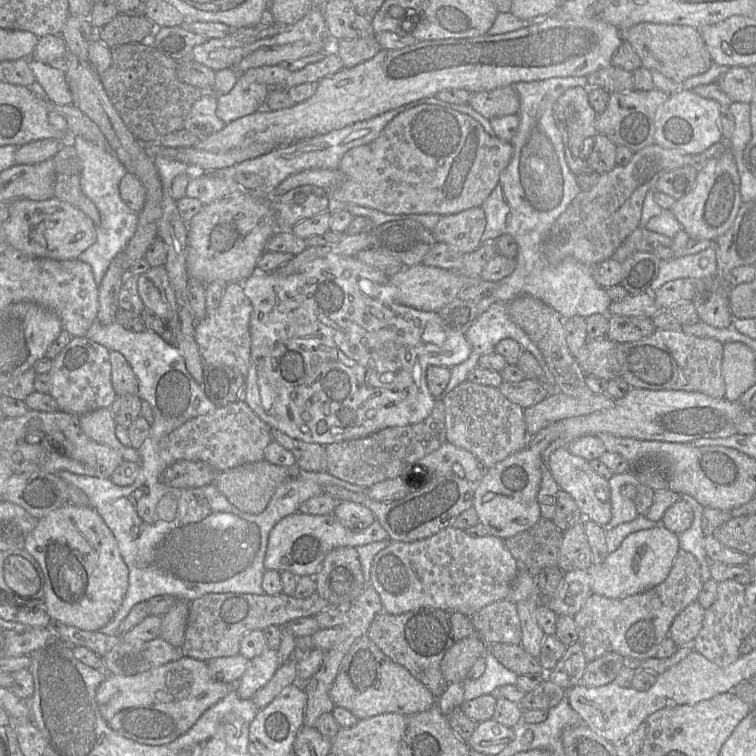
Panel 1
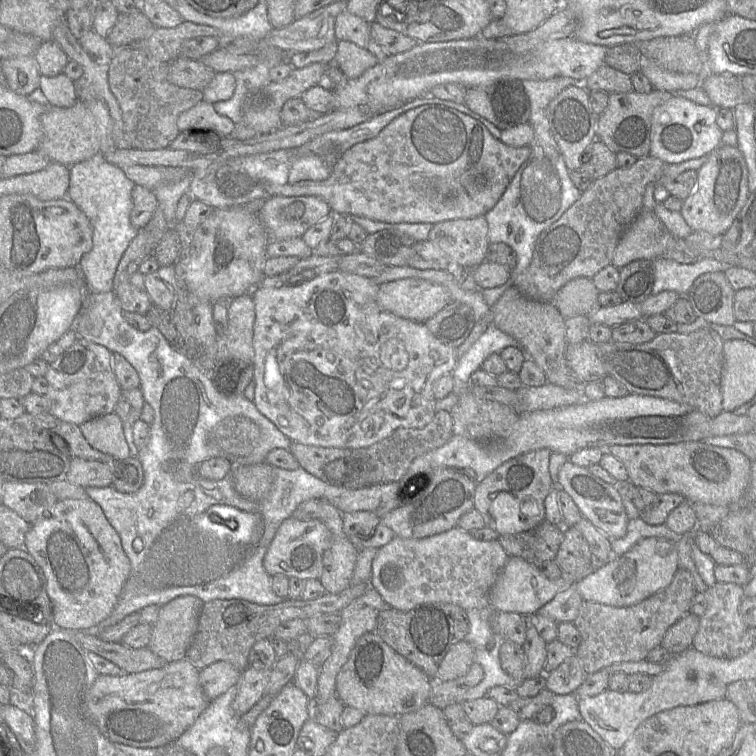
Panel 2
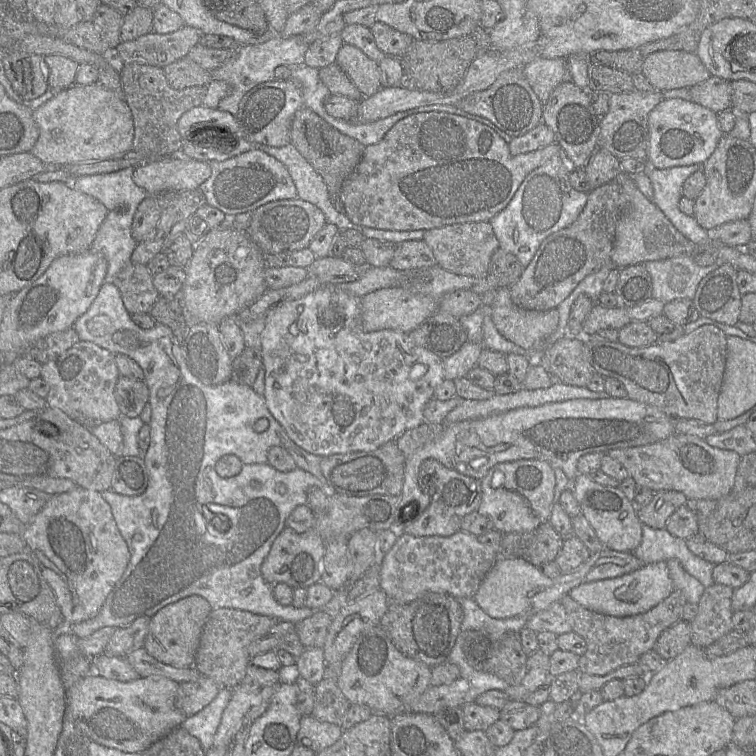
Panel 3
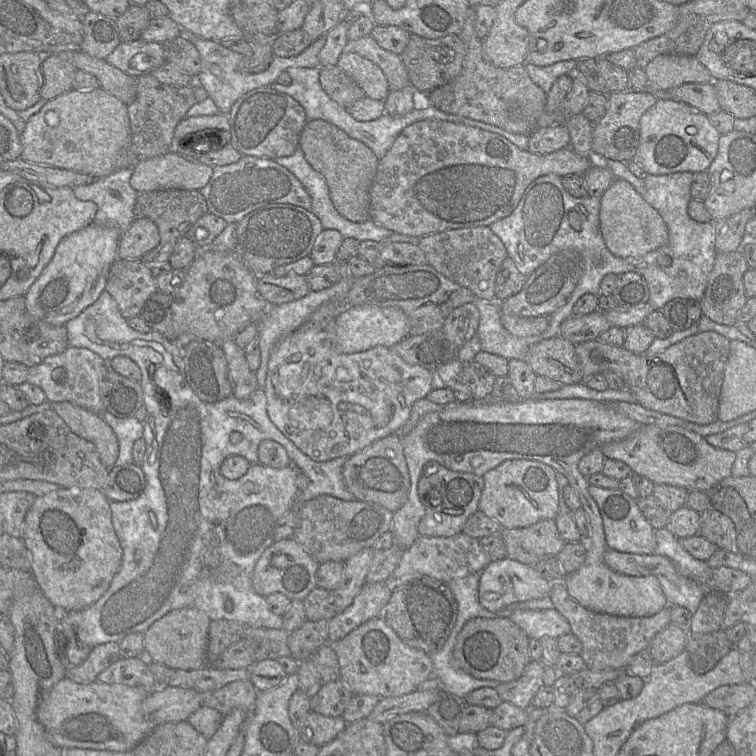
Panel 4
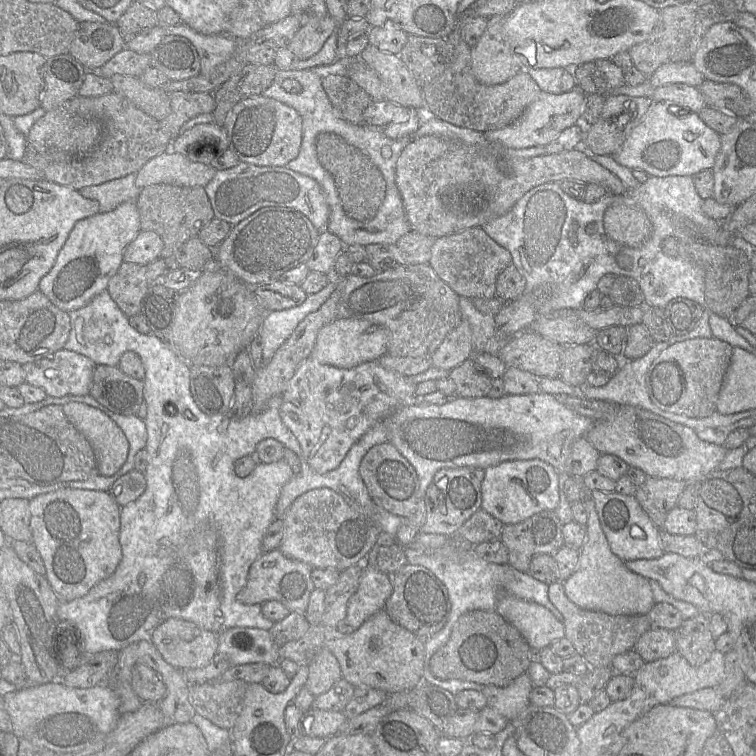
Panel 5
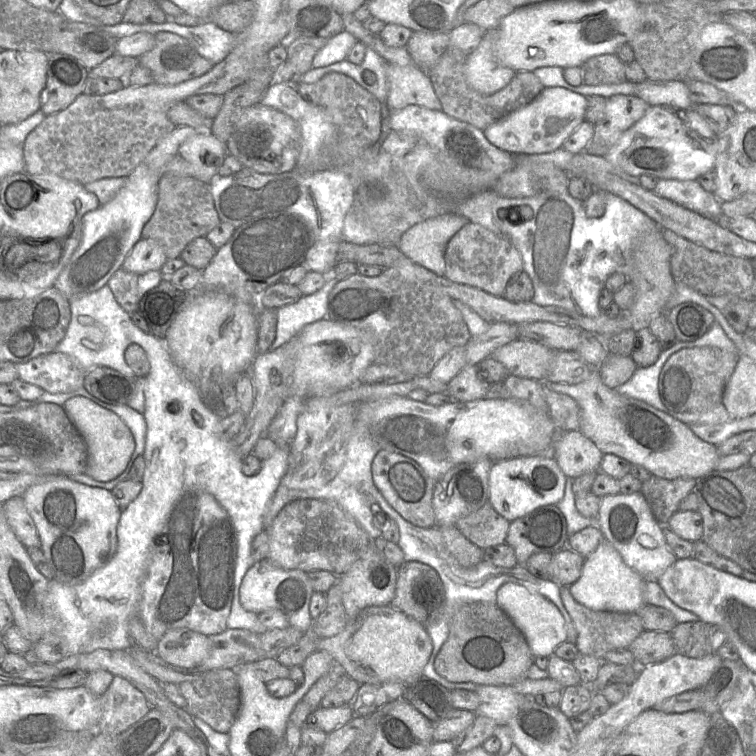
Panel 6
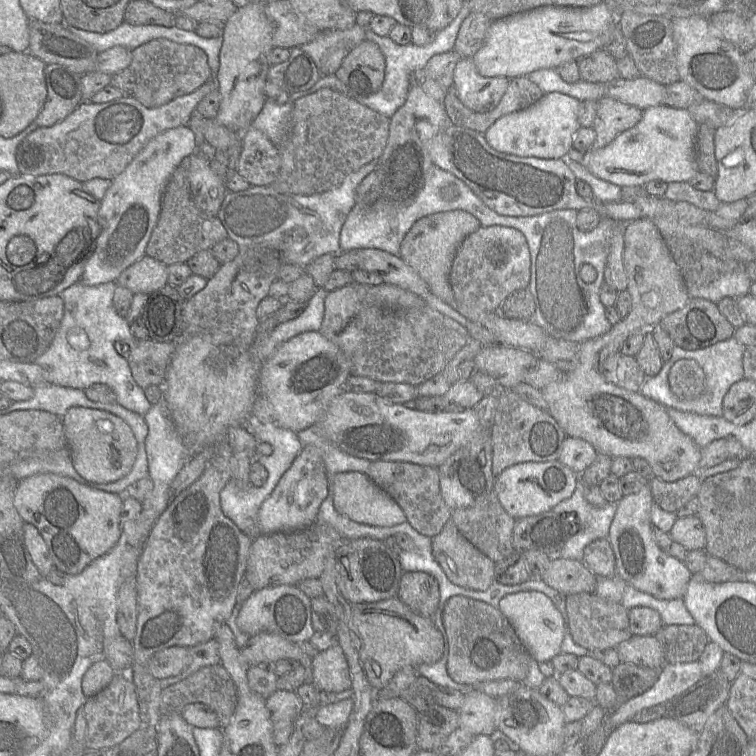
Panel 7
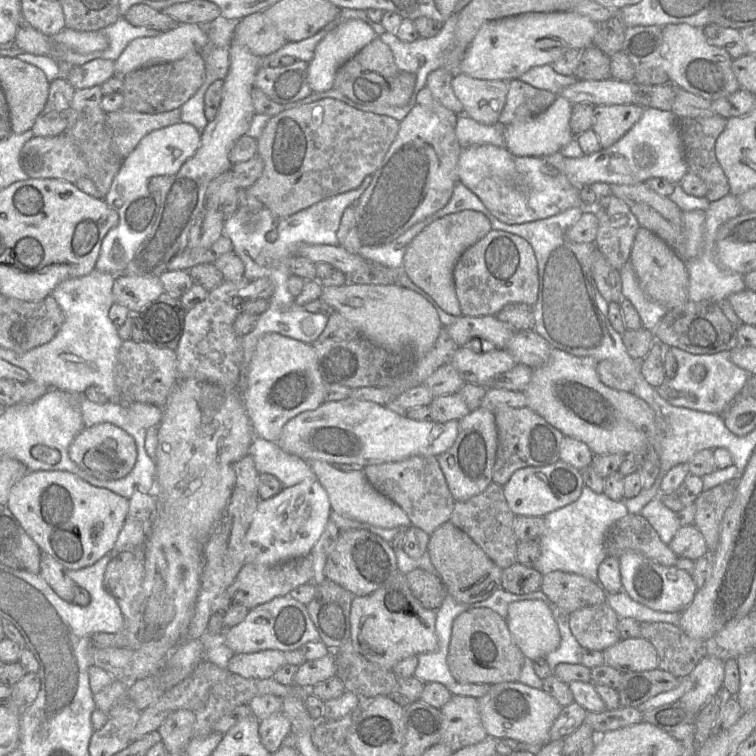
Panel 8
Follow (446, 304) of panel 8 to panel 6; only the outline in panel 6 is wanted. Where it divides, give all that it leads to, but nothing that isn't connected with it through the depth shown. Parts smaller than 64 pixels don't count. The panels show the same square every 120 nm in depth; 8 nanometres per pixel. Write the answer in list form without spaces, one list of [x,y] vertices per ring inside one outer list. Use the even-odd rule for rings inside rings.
[[[458,214],[427,219],[405,231],[396,247],[413,263],[442,277],[445,273],[446,246],[467,223],[469,220]]]

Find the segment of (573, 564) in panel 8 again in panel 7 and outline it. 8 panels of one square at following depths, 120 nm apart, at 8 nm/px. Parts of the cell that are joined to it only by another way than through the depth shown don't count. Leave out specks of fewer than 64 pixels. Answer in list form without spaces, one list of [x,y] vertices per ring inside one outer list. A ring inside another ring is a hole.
[[[581,481],[568,499],[558,503],[553,512],[564,516],[570,524],[570,535],[557,556],[582,561],[585,547],[596,539],[607,538],[617,503],[596,507],[587,502]]]

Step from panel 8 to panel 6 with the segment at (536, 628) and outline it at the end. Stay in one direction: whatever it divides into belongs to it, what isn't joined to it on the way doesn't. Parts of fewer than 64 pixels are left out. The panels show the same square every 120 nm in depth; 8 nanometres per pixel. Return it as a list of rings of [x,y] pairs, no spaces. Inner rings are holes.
[[[507,583],[497,591],[496,605],[510,617],[524,635],[534,658],[554,655],[555,649],[567,641],[563,616],[558,608],[543,596],[530,592],[520,585]]]

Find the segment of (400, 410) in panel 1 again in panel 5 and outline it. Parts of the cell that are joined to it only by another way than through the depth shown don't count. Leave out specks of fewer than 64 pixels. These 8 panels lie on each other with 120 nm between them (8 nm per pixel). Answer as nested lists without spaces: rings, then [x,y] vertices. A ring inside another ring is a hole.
[[[306,358],[288,382],[281,399],[279,415],[286,429],[297,440],[309,466],[318,473],[337,468],[345,455],[372,426],[400,408],[414,402],[416,385],[408,377],[383,368],[378,361],[368,361],[353,368],[338,368]]]

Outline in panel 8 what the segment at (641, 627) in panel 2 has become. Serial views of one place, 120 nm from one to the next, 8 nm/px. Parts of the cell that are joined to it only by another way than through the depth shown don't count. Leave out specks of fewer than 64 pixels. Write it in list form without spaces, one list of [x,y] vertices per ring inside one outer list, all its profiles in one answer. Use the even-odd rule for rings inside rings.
[[[607,604],[583,607],[569,614],[569,626],[579,645],[603,651],[621,638],[619,616]]]

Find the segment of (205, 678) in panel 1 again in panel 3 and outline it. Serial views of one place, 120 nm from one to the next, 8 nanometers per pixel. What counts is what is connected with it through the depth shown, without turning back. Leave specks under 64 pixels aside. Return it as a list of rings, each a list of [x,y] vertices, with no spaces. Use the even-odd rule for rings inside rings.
[[[90,673],[66,691],[64,718],[97,744],[126,753],[142,753],[187,718],[175,705],[178,687],[178,683],[162,676],[120,682]]]

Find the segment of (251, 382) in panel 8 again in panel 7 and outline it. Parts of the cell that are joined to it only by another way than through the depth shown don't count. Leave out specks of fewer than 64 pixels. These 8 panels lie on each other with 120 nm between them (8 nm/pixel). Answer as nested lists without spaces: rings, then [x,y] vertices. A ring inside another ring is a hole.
[[[307,331],[283,342],[261,365],[258,391],[269,401],[274,423],[299,433],[322,418],[350,375],[350,363],[341,349],[319,331]]]

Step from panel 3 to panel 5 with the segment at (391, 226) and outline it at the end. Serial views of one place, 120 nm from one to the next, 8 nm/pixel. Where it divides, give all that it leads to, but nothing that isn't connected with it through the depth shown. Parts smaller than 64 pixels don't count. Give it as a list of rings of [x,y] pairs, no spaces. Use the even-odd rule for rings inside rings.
[[[426,135],[420,138],[417,138],[407,144],[404,149],[401,151],[399,158],[396,162],[396,170],[395,170],[395,181],[399,193],[402,198],[403,208],[405,211],[405,215],[407,221],[410,225],[410,230],[416,231],[420,234],[430,236],[433,238],[438,238],[442,236],[447,236],[468,228],[472,227],[481,227],[489,221],[496,219],[498,217],[506,214],[515,203],[530,189],[539,186],[548,182],[561,182],[566,179],[576,179],[583,181],[584,183],[595,183],[603,186],[609,194],[613,195],[623,195],[626,194],[628,189],[624,186],[621,180],[615,176],[613,173],[608,171],[606,168],[598,164],[591,157],[591,154],[588,153],[584,147],[578,147],[570,151],[563,151],[554,154],[545,154],[541,156],[536,156],[533,158],[520,158],[520,157],[510,157],[507,156],[502,148],[511,148],[511,147],[493,147],[493,146],[477,146],[464,143],[458,139],[438,136],[438,135]]]

